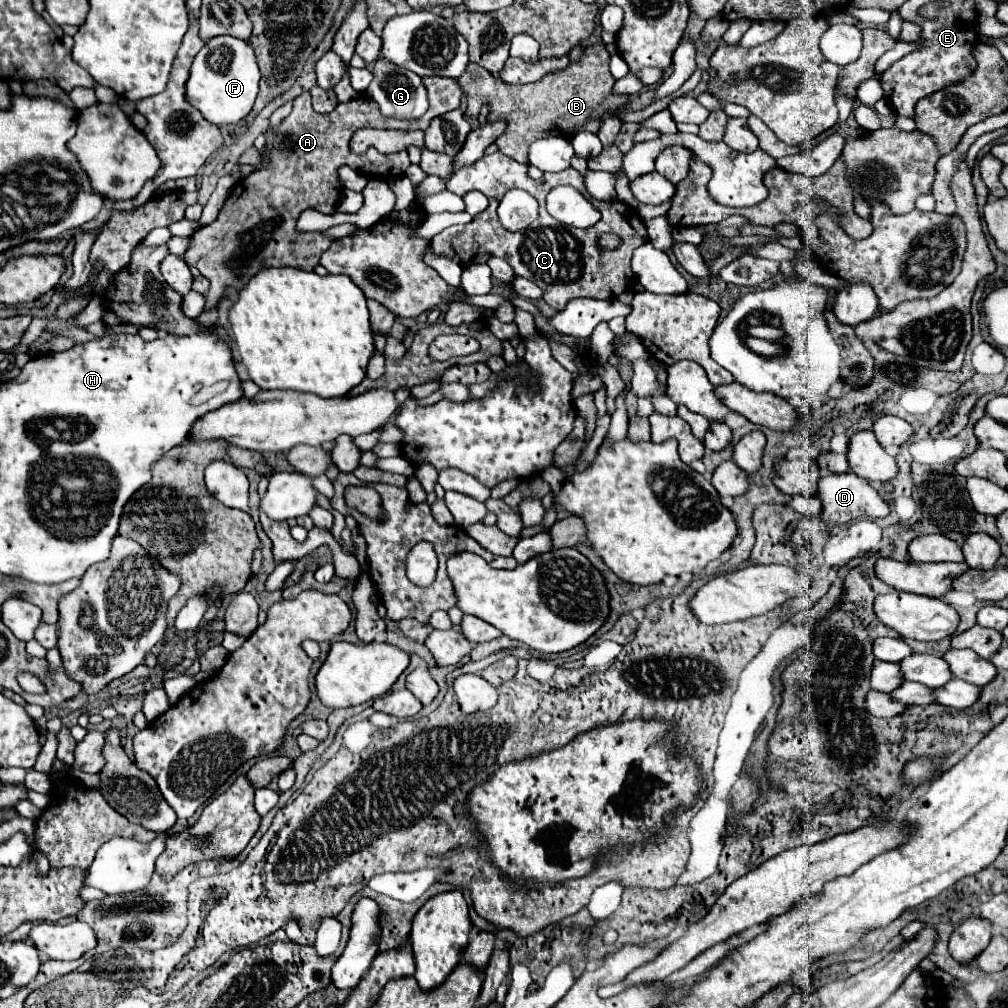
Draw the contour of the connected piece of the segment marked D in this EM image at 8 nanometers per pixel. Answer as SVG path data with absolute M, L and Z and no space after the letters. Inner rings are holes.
M848 471L848 473L842 473L842 475L836 475L836 473L830 473L826 477L820 479L818 483L818 497L824 505L824 511L822 511L822 519L826 525L844 525L844 523L850 523L858 517L870 517L870 519L880 519L880 517L886 517L890 513L890 507L888 503L868 485L866 479L858 477L856 473Z

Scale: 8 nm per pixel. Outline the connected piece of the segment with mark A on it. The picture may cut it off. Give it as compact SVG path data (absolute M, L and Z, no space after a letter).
M424 77L422 85L428 91L428 99L430 99L430 107L428 111L418 117L418 119L396 119L396 117L382 117L378 103L372 99L352 99L348 103L340 103L332 113L316 113L312 109L312 101L310 101L310 93L302 93L300 97L294 99L294 109L292 113L274 129L266 131L266 153L268 153L268 165L248 177L244 177L240 183L234 185L234 191L230 193L230 197L226 199L218 219L202 229L198 229L192 237L190 237L190 247L184 253L184 261L192 261L192 265L208 277L210 281L210 289L206 291L206 309L214 309L222 299L226 299L228 291L242 291L246 281L250 281L250 277L254 277L260 269L266 267L294 267L294 269L302 269L302 271L314 271L314 267L320 261L320 255L332 245L332 237L328 237L322 231L316 233L300 233L296 231L296 221L298 215L306 209L316 209L320 213L334 213L338 207L338 199L340 199L340 183L338 183L338 167L348 165L352 169L358 169L360 173L368 173L370 177L398 177L404 175L404 171L410 167L408 161L408 153L406 151L398 151L398 153L390 153L390 155L382 155L376 149L368 149L362 155L356 155L350 151L350 139L358 129L364 127L372 127L372 129L426 129L430 125L430 121L434 117L440 117L448 111L454 111L460 107L462 101L462 89L458 85L456 79L448 79L448 77Z

